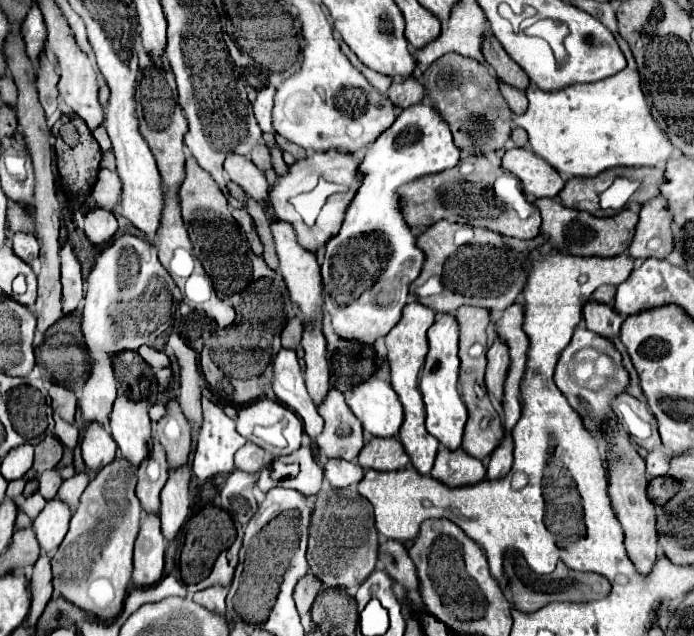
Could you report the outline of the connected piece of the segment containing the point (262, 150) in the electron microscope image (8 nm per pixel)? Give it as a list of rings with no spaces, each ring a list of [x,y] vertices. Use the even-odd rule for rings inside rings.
[[[264,143],[258,145],[258,147],[254,147],[250,159],[252,159],[252,163],[254,163],[258,169],[262,169],[262,171],[272,169],[272,157],[270,157],[270,151],[266,149]]]

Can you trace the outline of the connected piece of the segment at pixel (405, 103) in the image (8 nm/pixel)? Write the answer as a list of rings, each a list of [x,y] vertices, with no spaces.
[[[410,77],[404,83],[392,83],[388,89],[388,97],[396,109],[406,109],[422,101],[424,87],[418,81],[414,81],[414,77]]]

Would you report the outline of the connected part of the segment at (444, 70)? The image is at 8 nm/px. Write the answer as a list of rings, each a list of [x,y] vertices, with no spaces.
[[[448,53],[424,71],[422,83],[436,111],[440,111],[448,123],[458,149],[492,153],[502,149],[510,139],[512,111],[500,95],[500,81],[486,63],[478,63],[458,53]]]

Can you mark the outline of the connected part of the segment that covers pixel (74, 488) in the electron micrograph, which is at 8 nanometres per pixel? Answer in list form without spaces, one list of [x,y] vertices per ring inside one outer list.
[[[88,471],[76,473],[72,479],[66,479],[58,489],[58,499],[62,499],[70,507],[70,511],[74,511],[74,507],[78,507],[78,499],[80,499],[82,491],[86,489],[88,481],[90,481]]]

